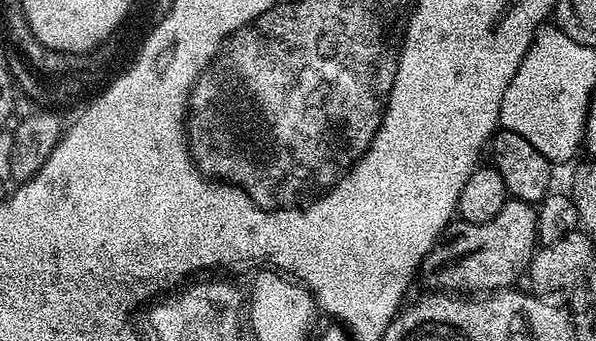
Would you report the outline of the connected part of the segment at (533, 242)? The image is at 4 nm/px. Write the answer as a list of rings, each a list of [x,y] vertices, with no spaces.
[[[510,198],[504,203],[502,212],[494,216],[494,220],[474,226],[470,222],[451,223],[430,253],[424,258],[421,266],[422,276],[428,280],[433,289],[444,292],[495,292],[513,287],[520,276],[527,273],[529,264],[538,248],[537,209],[529,202]]]

